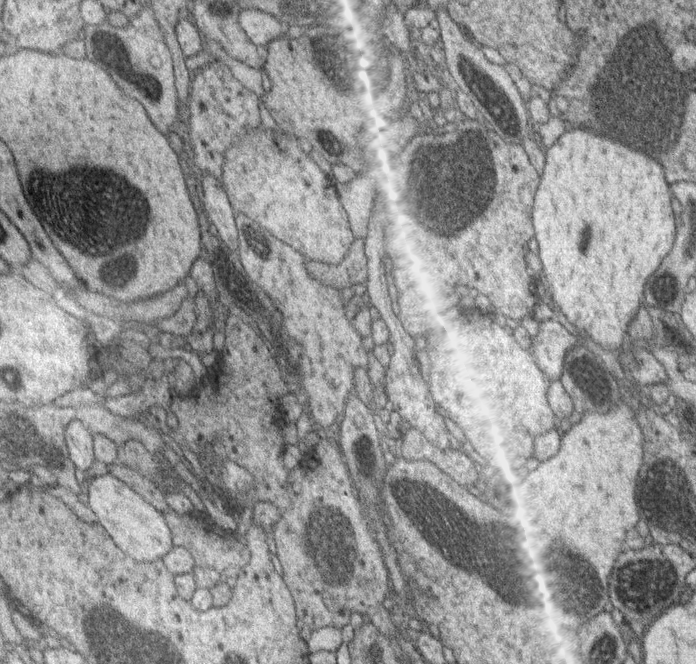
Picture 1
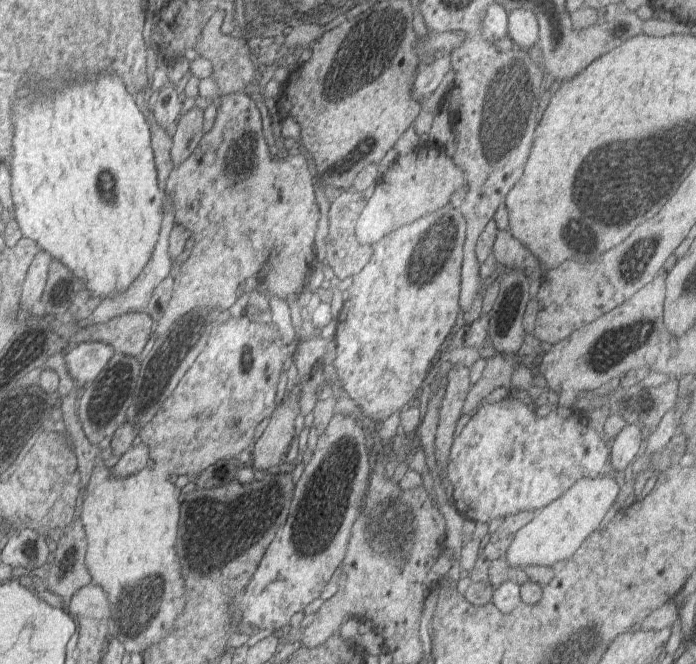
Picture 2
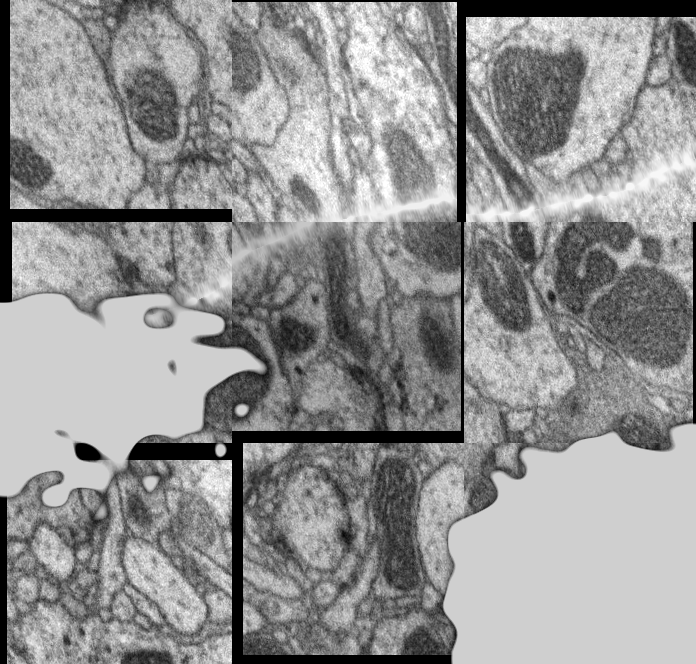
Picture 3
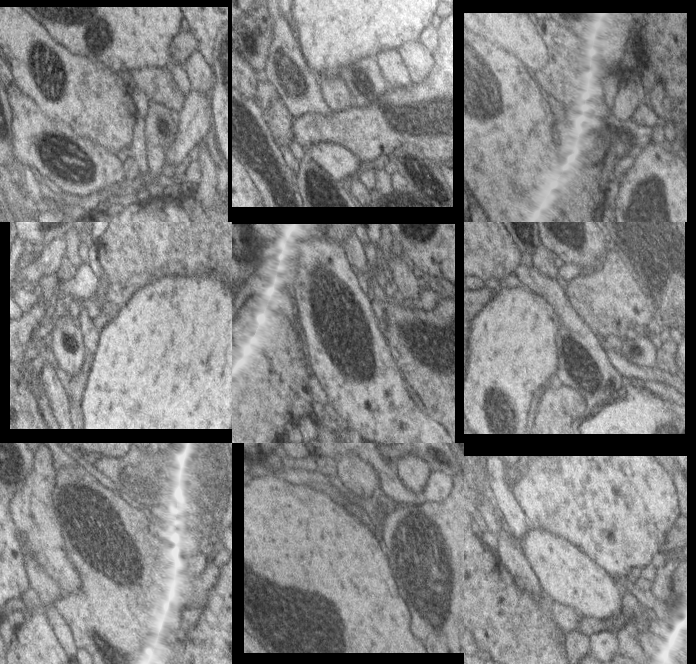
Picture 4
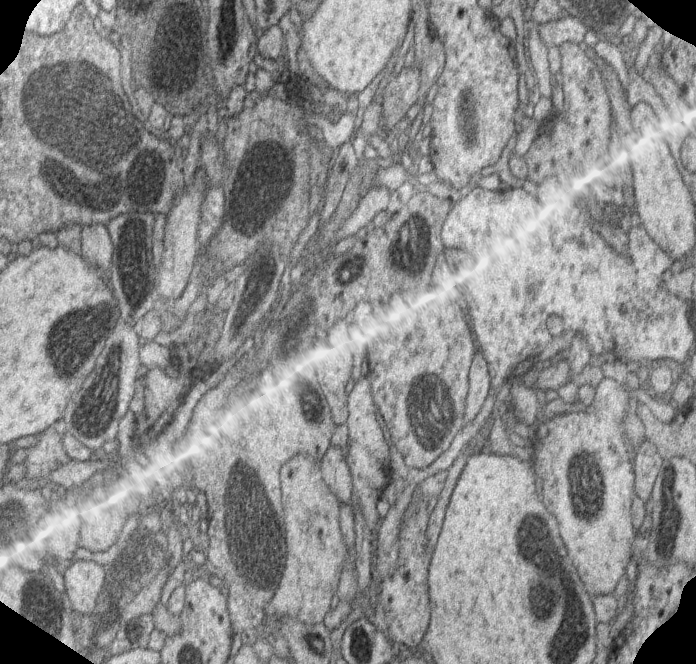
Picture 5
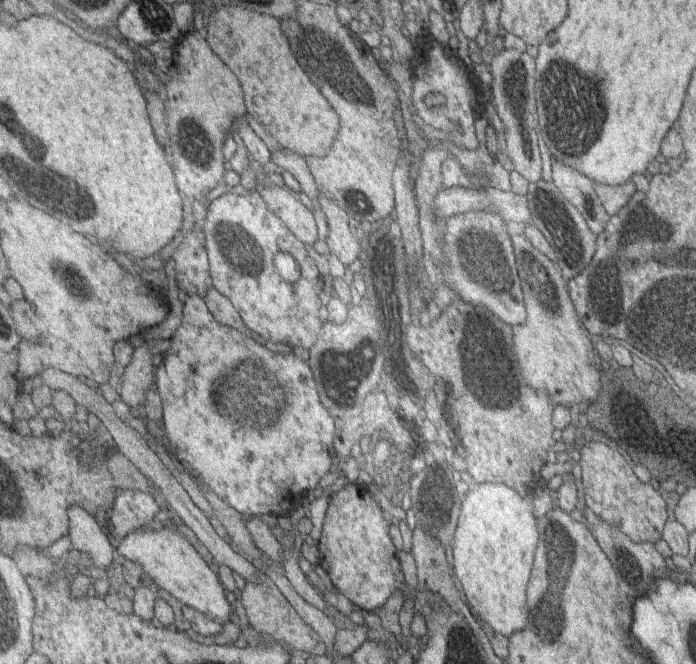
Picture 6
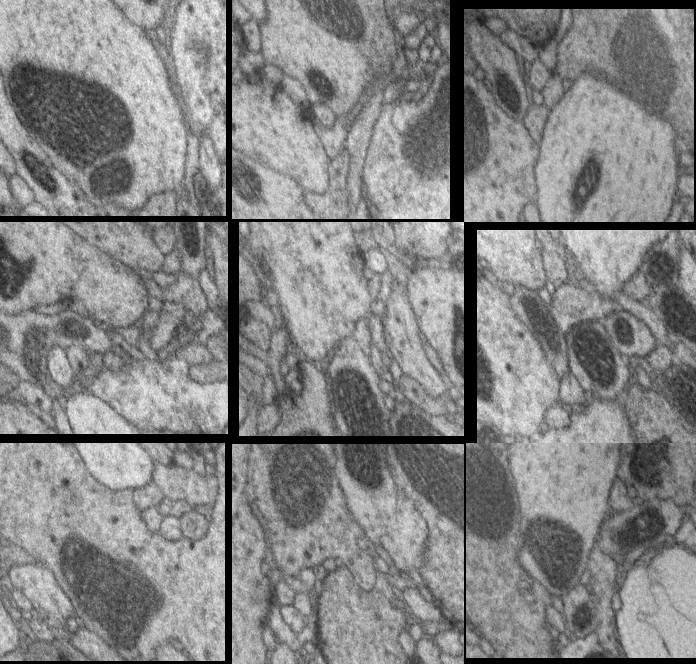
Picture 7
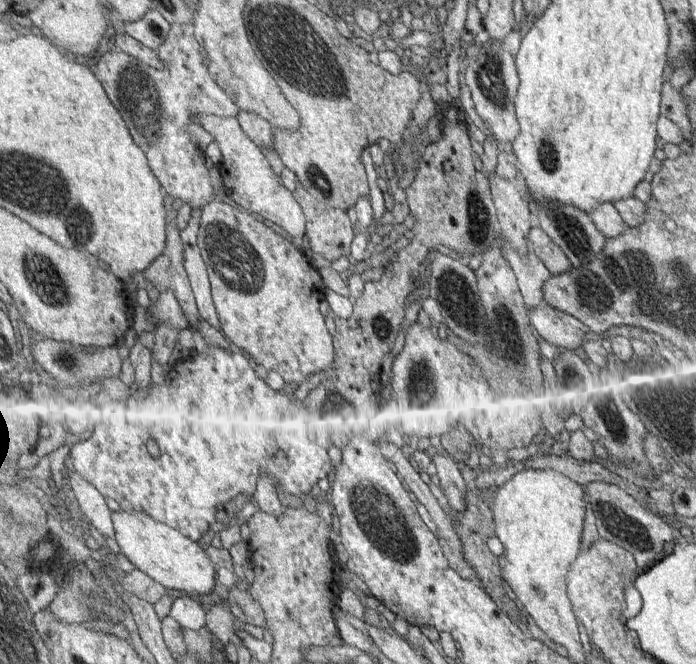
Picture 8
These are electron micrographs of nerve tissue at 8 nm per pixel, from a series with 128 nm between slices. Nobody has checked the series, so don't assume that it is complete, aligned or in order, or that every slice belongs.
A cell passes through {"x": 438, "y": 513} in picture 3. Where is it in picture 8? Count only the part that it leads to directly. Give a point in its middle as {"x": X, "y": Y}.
{"x": 540, "y": 514}

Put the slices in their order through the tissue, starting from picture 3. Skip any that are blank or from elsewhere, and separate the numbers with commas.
3, 6, 5, 8, 4, 2, 7, 1

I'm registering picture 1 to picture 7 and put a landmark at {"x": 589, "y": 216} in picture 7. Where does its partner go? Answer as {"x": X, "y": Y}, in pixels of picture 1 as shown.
{"x": 590, "y": 242}

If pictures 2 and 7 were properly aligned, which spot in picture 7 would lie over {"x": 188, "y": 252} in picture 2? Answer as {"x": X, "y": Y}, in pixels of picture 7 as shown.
{"x": 504, "y": 214}

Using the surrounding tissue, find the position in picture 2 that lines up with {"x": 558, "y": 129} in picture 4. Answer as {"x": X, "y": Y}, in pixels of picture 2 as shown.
{"x": 351, "y": 297}

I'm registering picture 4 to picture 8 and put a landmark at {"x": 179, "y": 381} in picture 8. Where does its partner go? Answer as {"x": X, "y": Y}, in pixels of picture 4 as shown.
{"x": 169, "y": 191}

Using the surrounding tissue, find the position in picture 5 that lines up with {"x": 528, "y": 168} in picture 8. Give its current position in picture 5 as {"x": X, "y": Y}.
{"x": 123, "y": 308}

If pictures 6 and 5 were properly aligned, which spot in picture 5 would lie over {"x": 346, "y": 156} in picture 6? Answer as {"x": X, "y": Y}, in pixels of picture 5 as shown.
{"x": 291, "y": 435}

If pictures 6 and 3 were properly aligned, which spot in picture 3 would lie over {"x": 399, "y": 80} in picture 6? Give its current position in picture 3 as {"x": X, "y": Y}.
{"x": 349, "y": 70}

